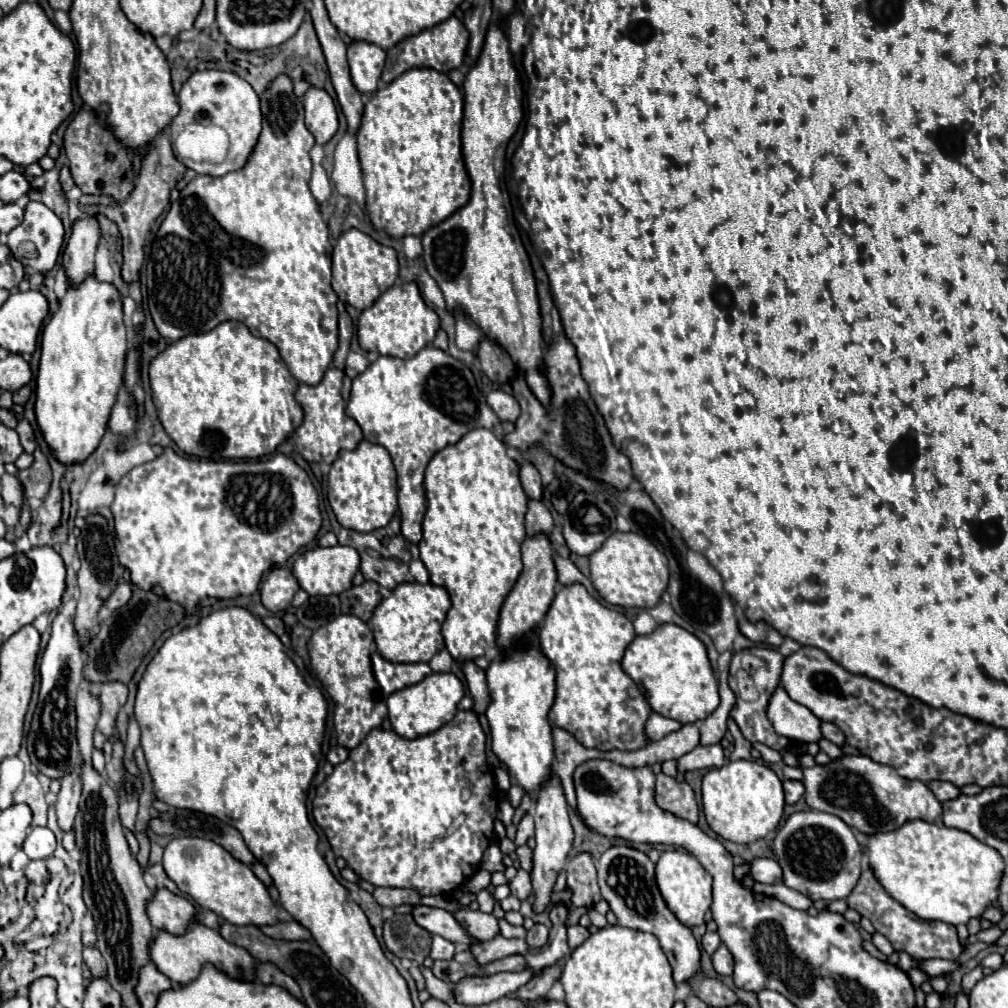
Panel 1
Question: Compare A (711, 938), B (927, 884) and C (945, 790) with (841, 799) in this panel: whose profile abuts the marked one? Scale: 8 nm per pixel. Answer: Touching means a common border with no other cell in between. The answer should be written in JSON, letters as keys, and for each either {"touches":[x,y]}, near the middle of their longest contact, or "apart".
{"A":"apart","B":{"touches":[902,825]},"C":{"touches":[934,793]}}

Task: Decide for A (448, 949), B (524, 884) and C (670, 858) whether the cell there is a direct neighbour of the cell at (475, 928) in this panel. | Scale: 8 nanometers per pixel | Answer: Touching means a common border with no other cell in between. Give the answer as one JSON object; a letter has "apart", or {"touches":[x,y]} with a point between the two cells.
{"A":"apart","B":"apart","C":"apart"}

